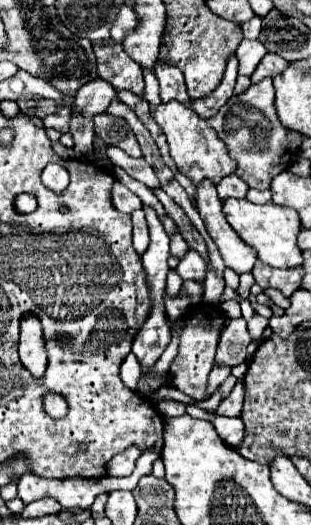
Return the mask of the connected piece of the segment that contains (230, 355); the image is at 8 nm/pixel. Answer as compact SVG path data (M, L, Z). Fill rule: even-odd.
M231 319L227 321L227 327L221 333L217 355L215 355L215 365L227 365L235 367L245 363L247 357L247 345L251 343L251 335L247 331L245 319Z

